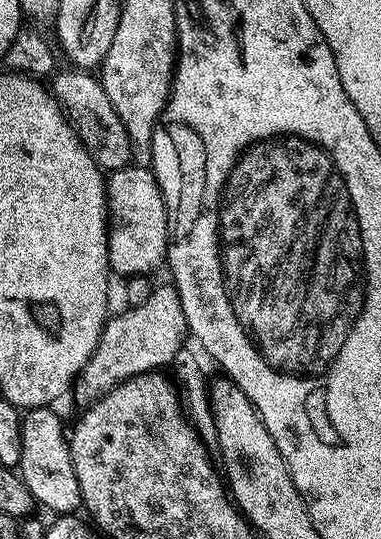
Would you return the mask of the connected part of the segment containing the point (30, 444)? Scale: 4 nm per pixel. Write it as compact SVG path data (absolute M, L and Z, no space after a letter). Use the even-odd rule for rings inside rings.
M36 406L22 415L20 438L20 464L16 468L28 492L39 507L47 506L54 516L70 516L82 506L80 484L72 468L72 456L67 427L62 427L62 418L50 406Z

